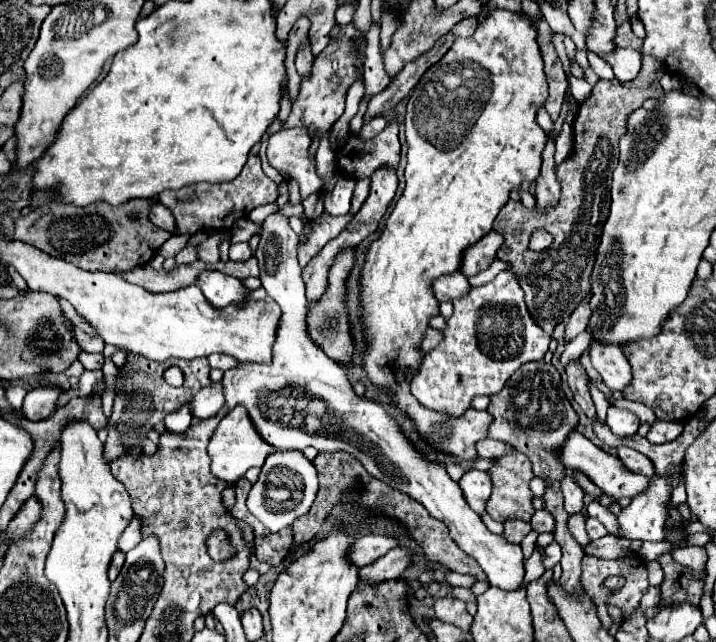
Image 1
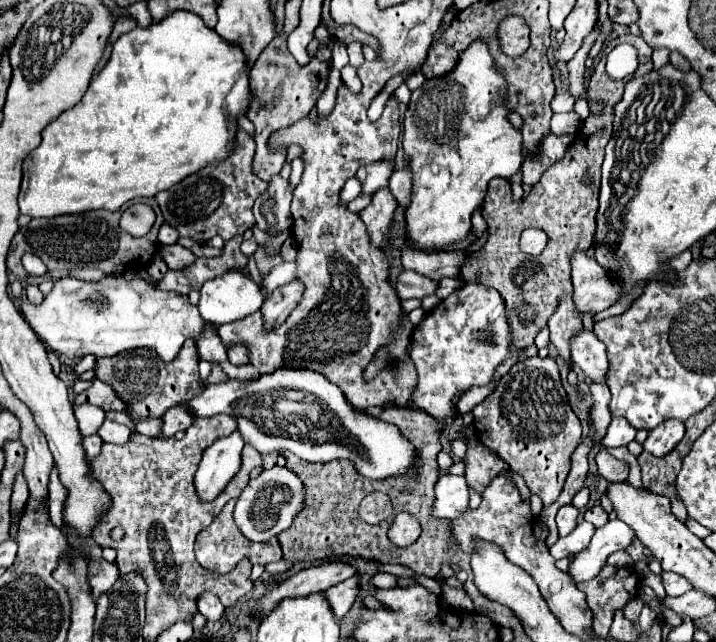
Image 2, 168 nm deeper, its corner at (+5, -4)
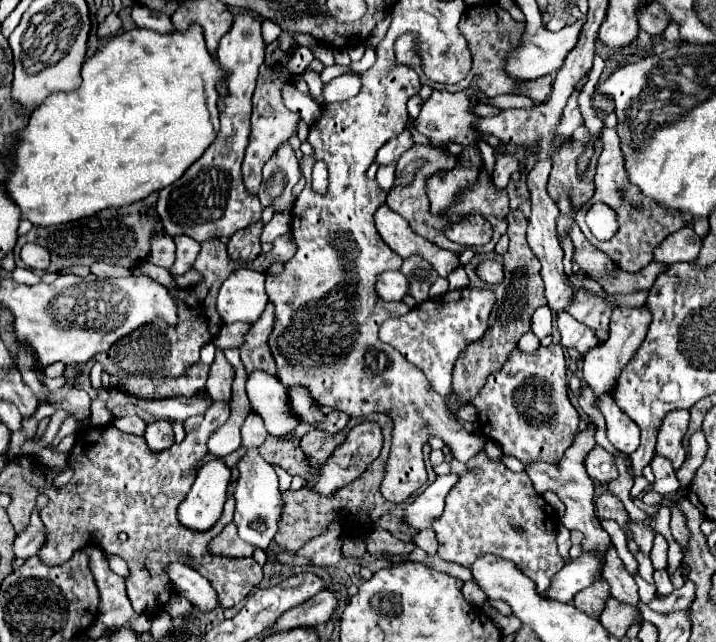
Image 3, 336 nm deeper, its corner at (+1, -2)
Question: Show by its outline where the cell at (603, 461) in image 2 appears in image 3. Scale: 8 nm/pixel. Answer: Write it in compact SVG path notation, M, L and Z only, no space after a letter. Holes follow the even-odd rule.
M602 446L592 448L592 452L588 454L588 460L586 460L586 468L588 468L588 474L592 476L592 480L604 482L604 484L608 484L610 480L618 478L616 460Z

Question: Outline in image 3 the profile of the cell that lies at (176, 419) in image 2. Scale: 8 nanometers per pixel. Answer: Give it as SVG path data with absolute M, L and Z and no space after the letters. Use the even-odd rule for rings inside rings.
M156 420L152 424L148 424L146 434L144 434L146 444L158 452L158 450L166 450L174 444L174 430L172 430L172 422L168 420Z

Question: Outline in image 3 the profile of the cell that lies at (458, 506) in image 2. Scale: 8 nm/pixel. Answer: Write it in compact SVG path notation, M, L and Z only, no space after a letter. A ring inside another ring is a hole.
M456 474L438 476L436 482L432 482L422 494L416 496L412 504L406 506L404 510L406 522L418 530L432 528L434 520L444 512L444 500L456 486L456 482L458 482Z

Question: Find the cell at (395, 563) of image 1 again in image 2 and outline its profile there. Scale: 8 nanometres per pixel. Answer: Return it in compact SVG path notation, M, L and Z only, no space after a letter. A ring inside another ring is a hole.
M352 576L336 586L332 586L330 590L324 592L326 602L332 606L332 614L334 618L342 620L342 616L352 608L356 596L358 596L358 576Z

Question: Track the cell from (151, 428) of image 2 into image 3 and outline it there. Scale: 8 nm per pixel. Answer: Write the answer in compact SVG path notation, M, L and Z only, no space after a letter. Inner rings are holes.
M136 414L116 418L114 426L118 426L122 432L130 432L130 434L138 434L138 436L144 436L144 432L146 432L146 422Z

